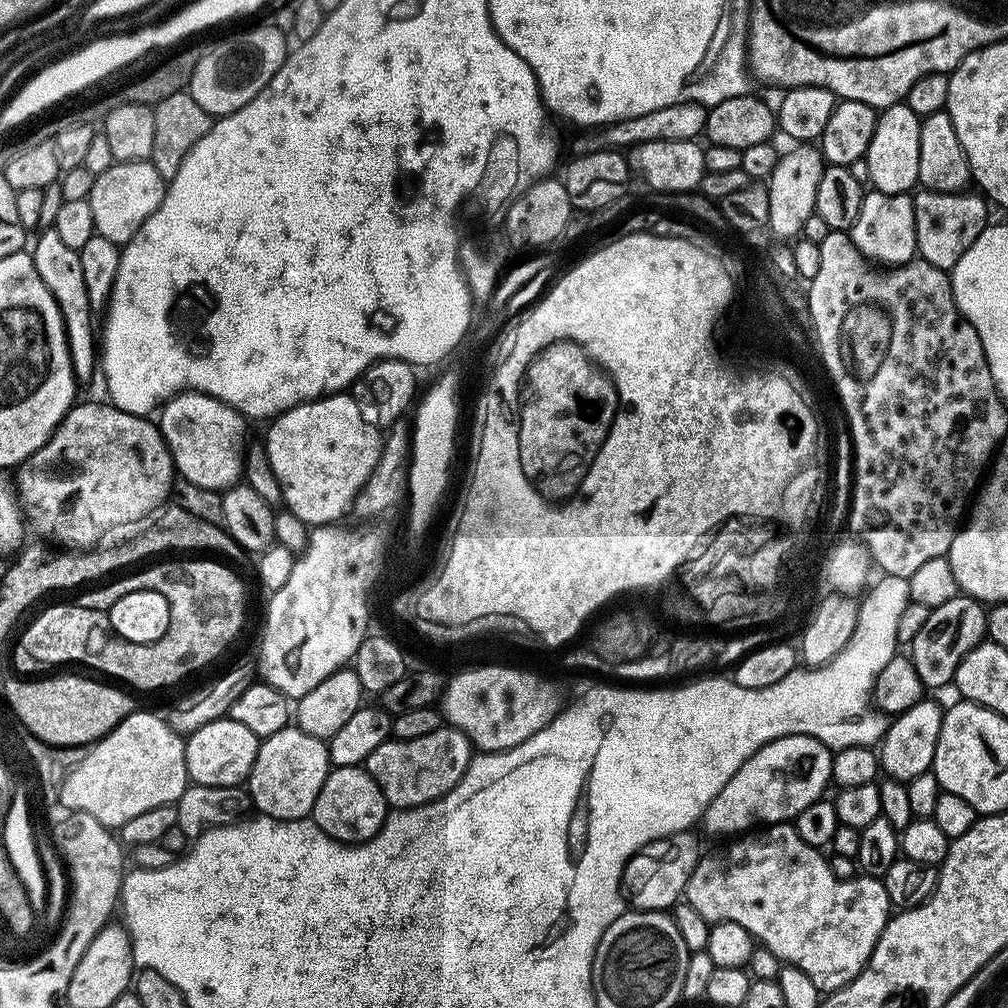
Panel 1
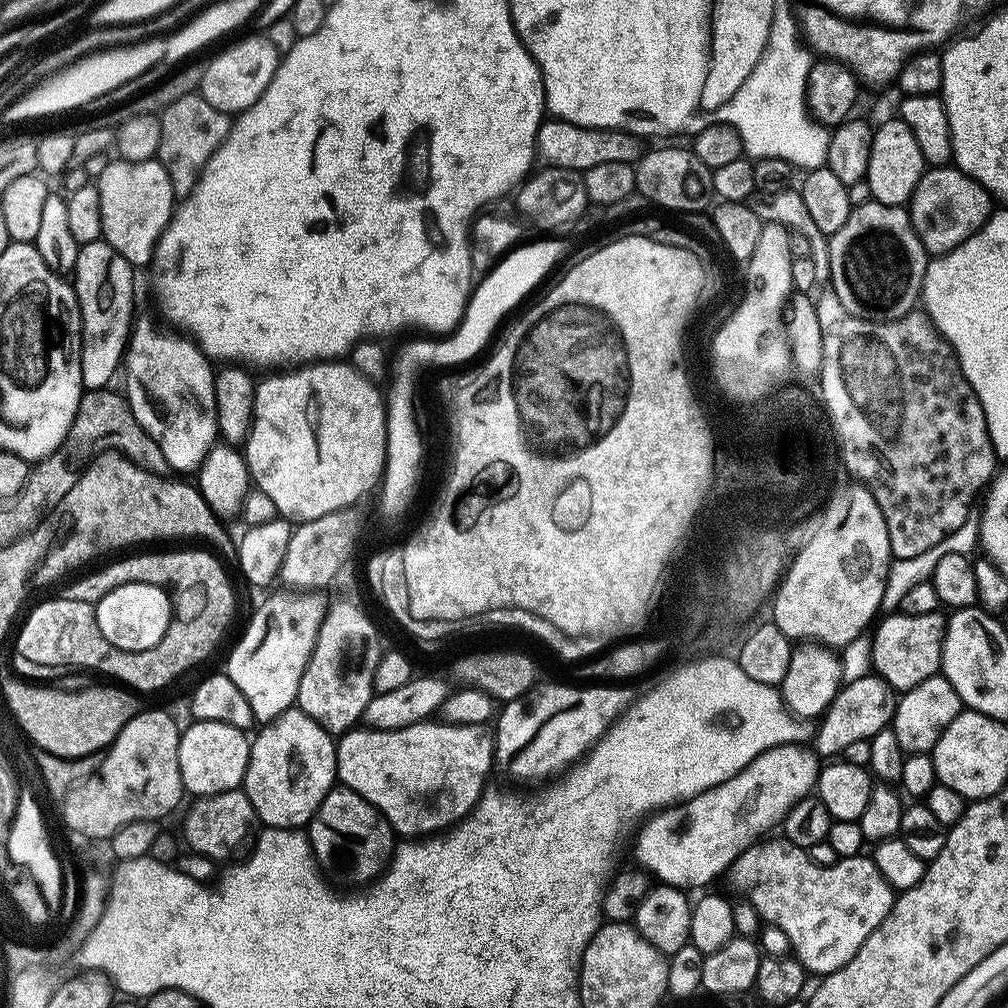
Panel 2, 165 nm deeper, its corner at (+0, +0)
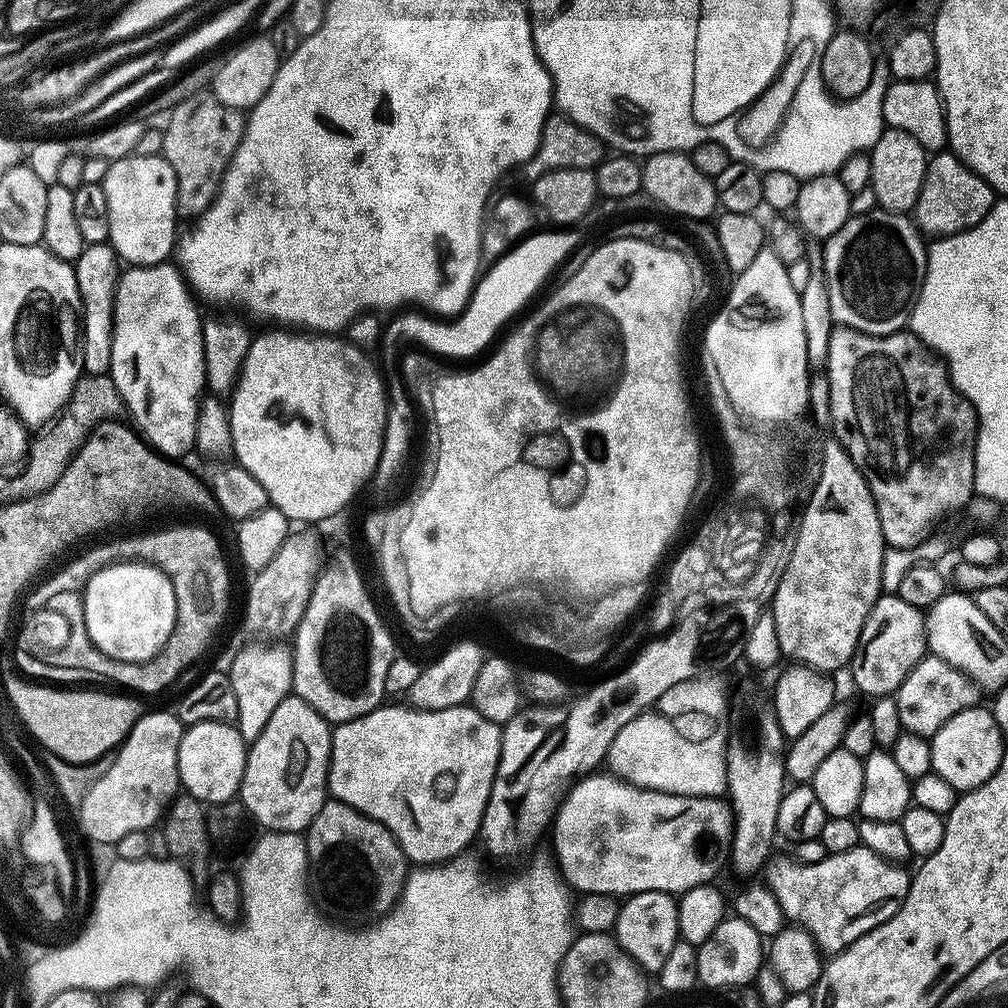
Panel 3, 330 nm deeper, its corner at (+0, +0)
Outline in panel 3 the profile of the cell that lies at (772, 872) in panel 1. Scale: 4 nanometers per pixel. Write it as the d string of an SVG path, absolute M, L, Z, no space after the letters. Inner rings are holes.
M863 846L846 854L825 855L822 862L813 864L798 864L792 858L775 860L766 868L767 886L781 904L785 917L793 925L807 929L828 954L849 948L855 940L889 920L908 897L912 885L910 872L904 866L884 860Z

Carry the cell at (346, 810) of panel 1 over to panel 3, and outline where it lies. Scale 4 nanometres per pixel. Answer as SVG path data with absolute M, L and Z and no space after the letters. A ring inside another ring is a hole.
M328 798L322 810L318 810L312 825L306 829L306 843L307 863L316 864L316 869L310 872L310 888L316 895L314 904L325 917L336 922L380 922L400 904L405 894L405 885L409 882L410 861L400 849L400 843L392 837L391 830L377 820L362 815L340 800Z

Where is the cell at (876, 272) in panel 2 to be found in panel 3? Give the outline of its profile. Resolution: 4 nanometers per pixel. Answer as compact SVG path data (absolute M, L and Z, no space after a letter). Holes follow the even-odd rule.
M877 210L865 216L849 216L833 236L823 241L824 284L829 292L830 314L837 325L871 336L888 336L911 321L928 261L925 241L920 241L919 235L917 225L907 215Z

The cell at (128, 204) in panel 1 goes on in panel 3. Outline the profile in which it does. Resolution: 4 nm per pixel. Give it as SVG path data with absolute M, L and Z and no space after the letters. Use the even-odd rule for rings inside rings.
M124 156L109 163L103 178L106 207L110 209L112 249L121 261L132 266L163 264L177 247L176 179L170 162L159 156Z

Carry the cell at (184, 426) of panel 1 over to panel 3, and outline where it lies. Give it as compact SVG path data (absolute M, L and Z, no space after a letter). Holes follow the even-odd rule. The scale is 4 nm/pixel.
M142 264L128 266L121 271L114 298L110 375L114 386L118 386L118 394L124 399L127 415L132 415L131 423L140 435L161 456L180 458L183 452L193 451L196 443L196 419L200 416L200 401L206 381L202 315L192 301L193 293L184 279L183 271L173 264Z

